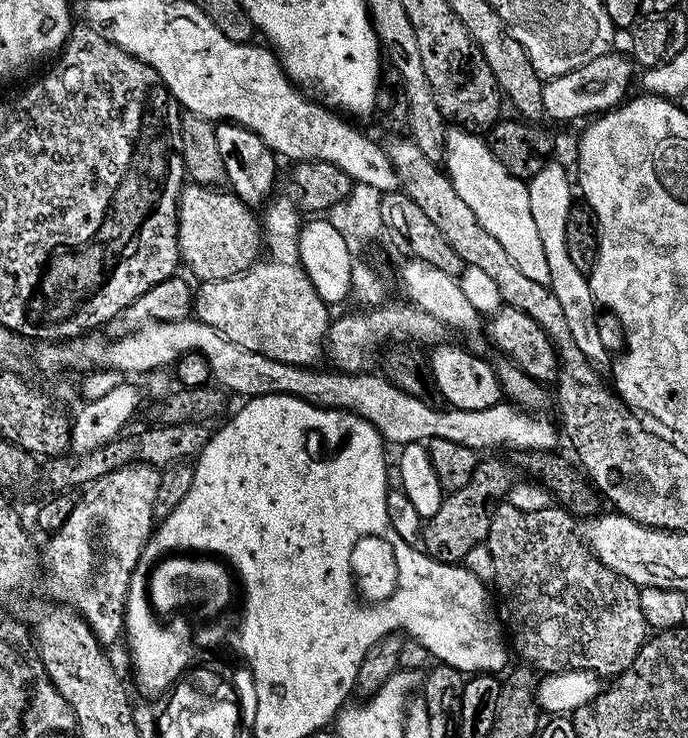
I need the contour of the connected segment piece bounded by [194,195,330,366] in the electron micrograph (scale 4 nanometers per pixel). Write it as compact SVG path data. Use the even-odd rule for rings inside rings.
M291 195L278 196L263 209L264 216L262 212L262 258L237 276L203 281L194 292L194 316L206 326L230 338L230 342L238 342L238 346L254 350L254 354L266 354L266 358L274 358L278 362L316 366L321 363L319 360L326 352L330 308L310 282L300 261L298 238L302 227L301 209Z

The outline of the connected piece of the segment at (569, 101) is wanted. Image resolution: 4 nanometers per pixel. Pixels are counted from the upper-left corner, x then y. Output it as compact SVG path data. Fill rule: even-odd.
M613 50L602 54L586 62L586 66L578 66L578 70L570 70L570 74L545 79L542 90L545 117L549 121L551 119L580 120L583 116L592 118L599 113L609 112L617 104L623 104L629 95L628 87L632 84L634 64L627 55L619 56L618 52Z

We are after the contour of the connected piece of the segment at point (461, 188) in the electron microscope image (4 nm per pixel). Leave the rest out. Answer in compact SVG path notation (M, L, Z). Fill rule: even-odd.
M455 126L447 129L442 164L454 190L458 190L458 198L462 198L462 202L474 210L474 218L478 218L486 234L498 238L502 250L510 254L510 262L522 270L524 277L548 285L550 266L546 263L546 252L542 250L542 238L538 238L534 217L530 215L527 183L514 178L514 174L510 174L510 170L506 170L506 166L502 166L494 154L490 154L487 143L477 133L465 132L463 128Z

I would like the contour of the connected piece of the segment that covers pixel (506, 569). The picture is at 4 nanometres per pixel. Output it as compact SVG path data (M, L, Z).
M501 502L495 505L486 543L490 550L491 557L494 558L494 587L496 587L497 592L495 592L495 595L498 597L498 608L502 613L502 620L506 625L507 635L510 637L511 651L515 653L515 655L517 652L517 654L524 659L521 661L523 661L525 665L531 666L536 670L541 668L539 671L544 674L582 670L583 672L594 672L601 678L615 678L631 666L634 662L634 658L638 654L638 650L644 645L645 640L647 640L650 635L646 618L642 618L640 589L636 587L634 582L630 582L630 578L622 578L622 574L618 574L614 570L607 568L604 563L589 550L588 545L585 544L583 539L578 535L577 525L575 528L572 523L574 523L572 513L559 506L523 512L507 502Z

